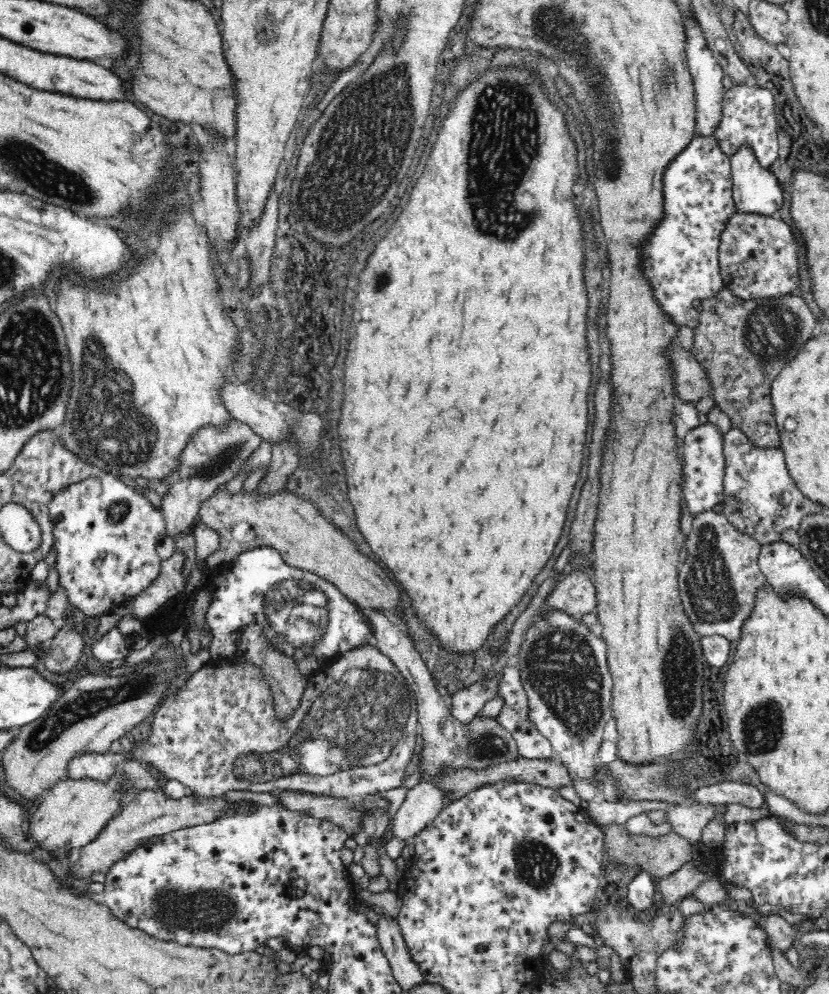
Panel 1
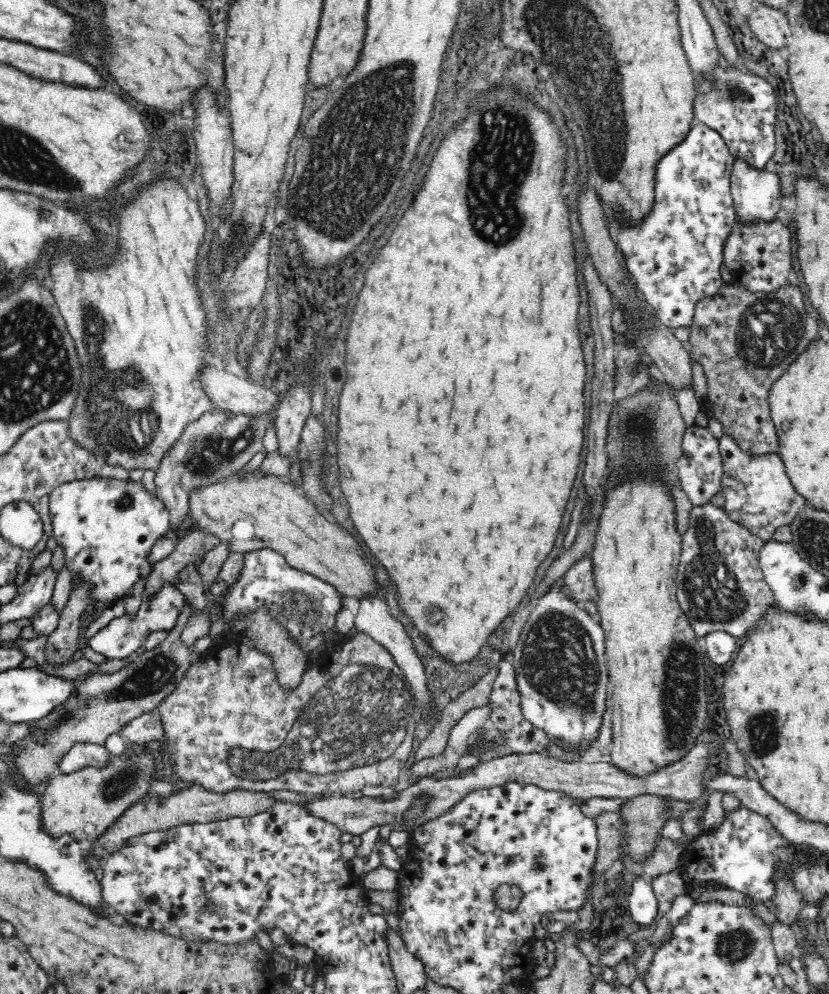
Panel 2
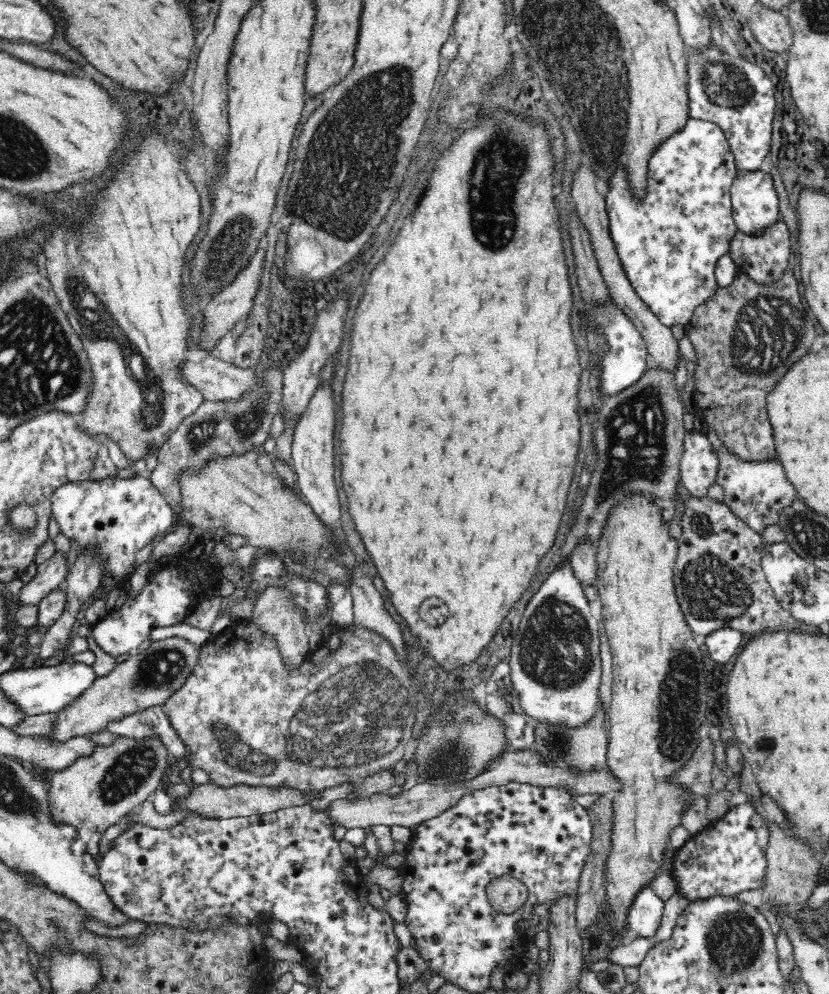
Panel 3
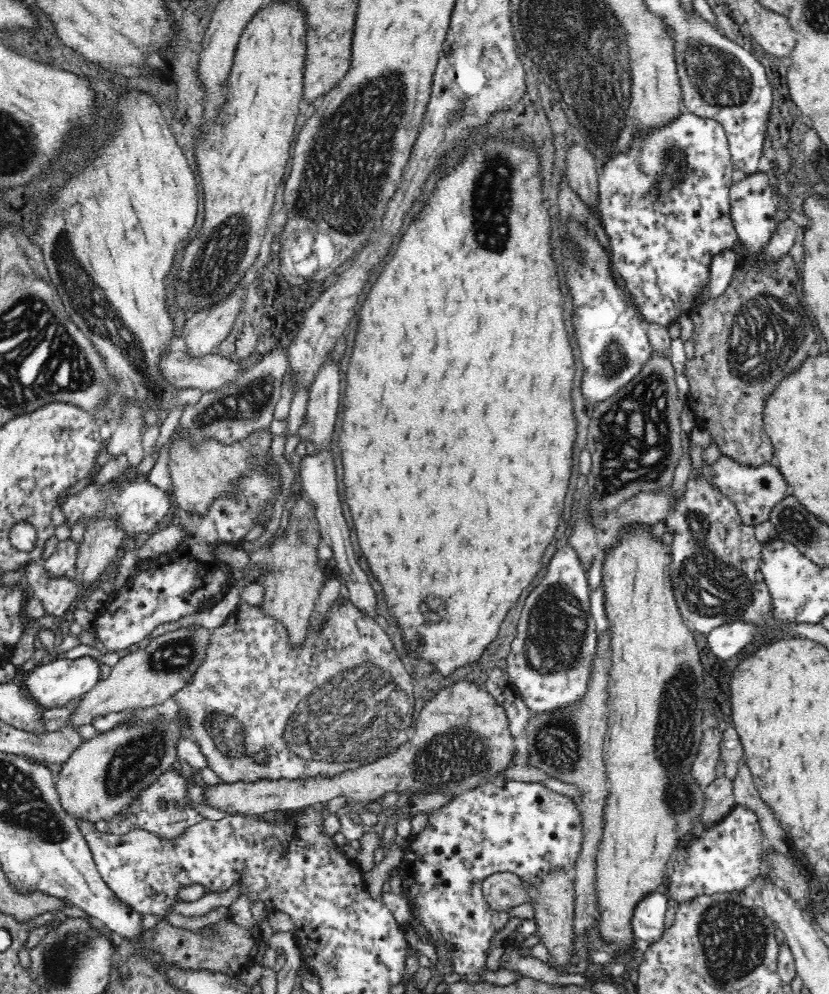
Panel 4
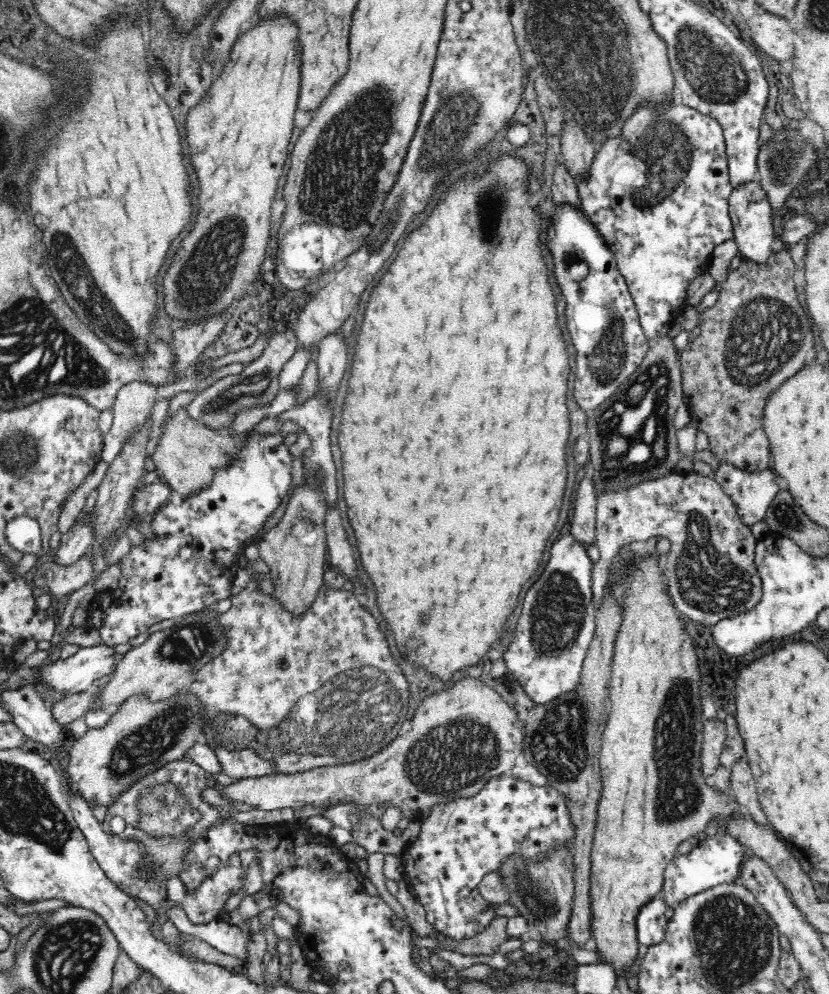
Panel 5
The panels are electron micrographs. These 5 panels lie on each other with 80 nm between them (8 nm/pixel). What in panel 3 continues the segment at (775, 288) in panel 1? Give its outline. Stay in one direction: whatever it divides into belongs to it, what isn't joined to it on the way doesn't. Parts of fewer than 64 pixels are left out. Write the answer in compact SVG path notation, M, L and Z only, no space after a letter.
M777 221L776 224L762 228L756 236L748 236L745 232L738 230L734 238L730 240L728 255L736 264L737 274L744 274L758 285L771 285L789 269L788 259L790 258L790 232L784 221Z

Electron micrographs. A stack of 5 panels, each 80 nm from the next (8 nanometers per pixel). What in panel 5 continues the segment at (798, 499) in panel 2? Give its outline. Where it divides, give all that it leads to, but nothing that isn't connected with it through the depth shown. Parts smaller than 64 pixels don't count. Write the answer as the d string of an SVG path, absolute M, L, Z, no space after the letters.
M723 460L714 470L714 480L734 501L740 519L748 526L765 520L770 503L785 488L772 466L746 472Z

